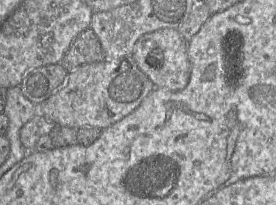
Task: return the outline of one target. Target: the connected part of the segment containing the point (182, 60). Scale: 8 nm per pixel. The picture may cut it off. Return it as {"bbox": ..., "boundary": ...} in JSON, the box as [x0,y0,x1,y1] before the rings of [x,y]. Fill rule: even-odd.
{"bbox":[131,28,190,91],"boundary":[[[164,28],[142,35],[136,41],[131,56],[155,88],[180,91],[186,87],[190,78],[187,45],[188,42],[177,29]]]}

